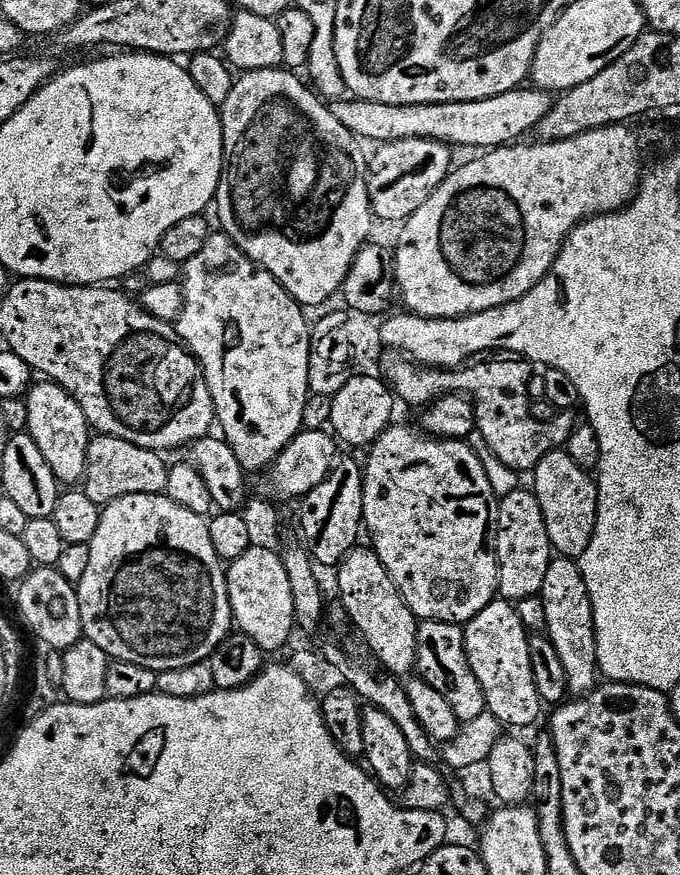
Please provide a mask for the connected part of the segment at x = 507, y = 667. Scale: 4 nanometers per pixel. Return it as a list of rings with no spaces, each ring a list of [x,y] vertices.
[[[503,598],[491,600],[473,620],[463,625],[463,630],[466,658],[470,662],[470,670],[474,670],[474,678],[478,678],[478,686],[482,686],[482,694],[486,694],[487,711],[492,712],[509,729],[530,727],[540,716],[542,701],[535,689],[530,666],[530,632],[522,618],[518,618],[515,607]]]

